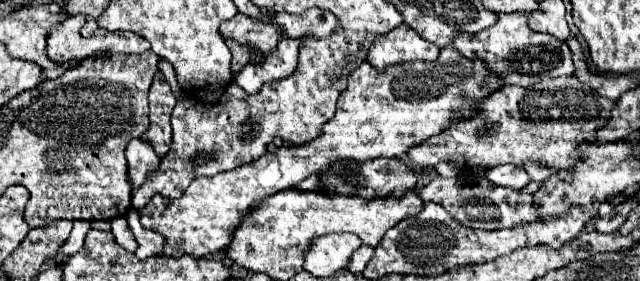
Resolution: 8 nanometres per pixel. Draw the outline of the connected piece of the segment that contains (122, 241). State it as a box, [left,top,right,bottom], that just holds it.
[112,217,138,249]

